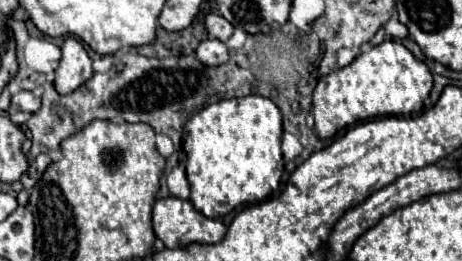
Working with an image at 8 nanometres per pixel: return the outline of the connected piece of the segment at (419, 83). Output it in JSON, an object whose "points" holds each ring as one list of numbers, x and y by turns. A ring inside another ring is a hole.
{"points":[[385,40,373,46,369,52,359,54,345,68,337,68,327,76,321,76,313,90,313,118,315,134,325,140,335,132,353,126,357,120,369,120,377,116,407,116,421,112,423,100,433,88,433,76,429,68,417,60,401,42]]}

